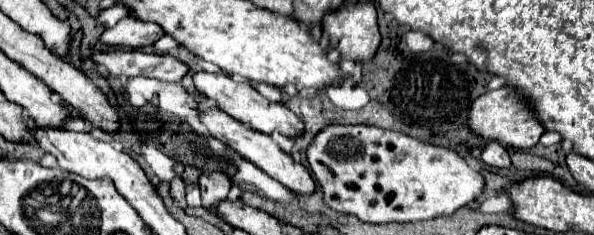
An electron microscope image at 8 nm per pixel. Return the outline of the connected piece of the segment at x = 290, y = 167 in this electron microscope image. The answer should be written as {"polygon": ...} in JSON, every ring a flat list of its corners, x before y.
{"polygon":[[201,111,199,113,199,123,205,125,205,129,209,131,209,135,213,135,215,139,223,141,229,149,237,151,241,157,245,157,247,161,255,163,261,171,265,171,271,179,279,181,283,187,287,187,289,191,293,193,299,193,299,195,311,195,315,191,315,181,311,177,311,173,299,163,295,161,291,155,287,155,275,141,271,141,267,135,263,133,255,133,253,129,249,129,247,125,235,121,233,117,229,117,227,113,223,111]]}

